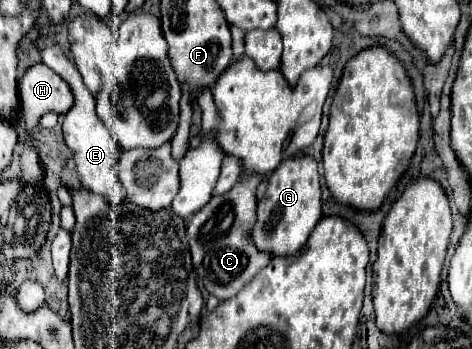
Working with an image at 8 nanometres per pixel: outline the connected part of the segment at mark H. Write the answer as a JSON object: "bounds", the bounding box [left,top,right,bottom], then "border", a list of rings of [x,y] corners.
{"bounds":[19,64,74,131],"border":[[[36,64],[24,74],[19,81],[19,93],[24,103],[26,124],[31,131],[38,125],[42,114],[66,114],[74,104],[68,82],[46,64]]]}

